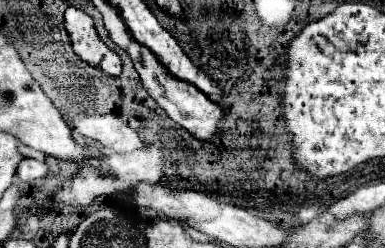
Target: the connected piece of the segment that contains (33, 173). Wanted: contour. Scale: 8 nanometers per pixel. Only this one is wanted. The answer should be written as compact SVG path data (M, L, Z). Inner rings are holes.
M24 158L20 161L18 169L16 169L16 175L24 183L34 183L34 181L44 179L46 177L46 171L48 171L48 168L45 163L32 158Z

